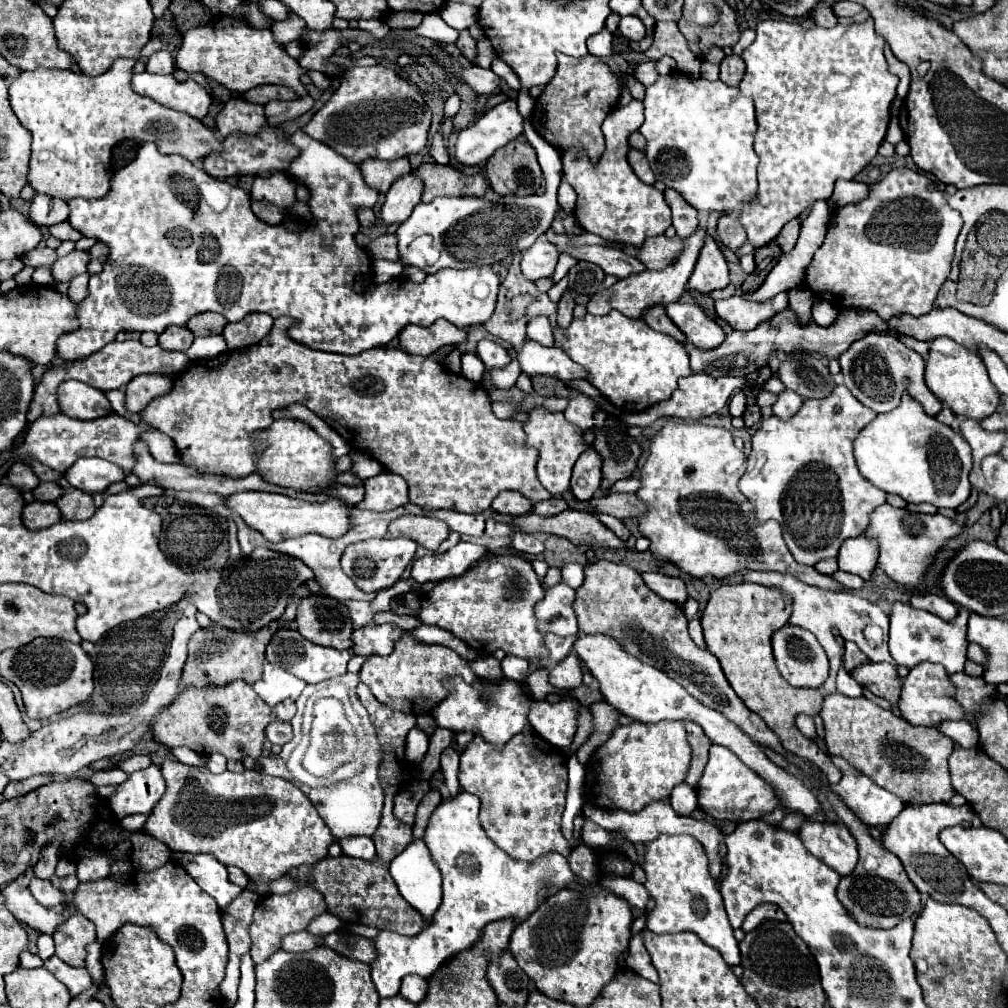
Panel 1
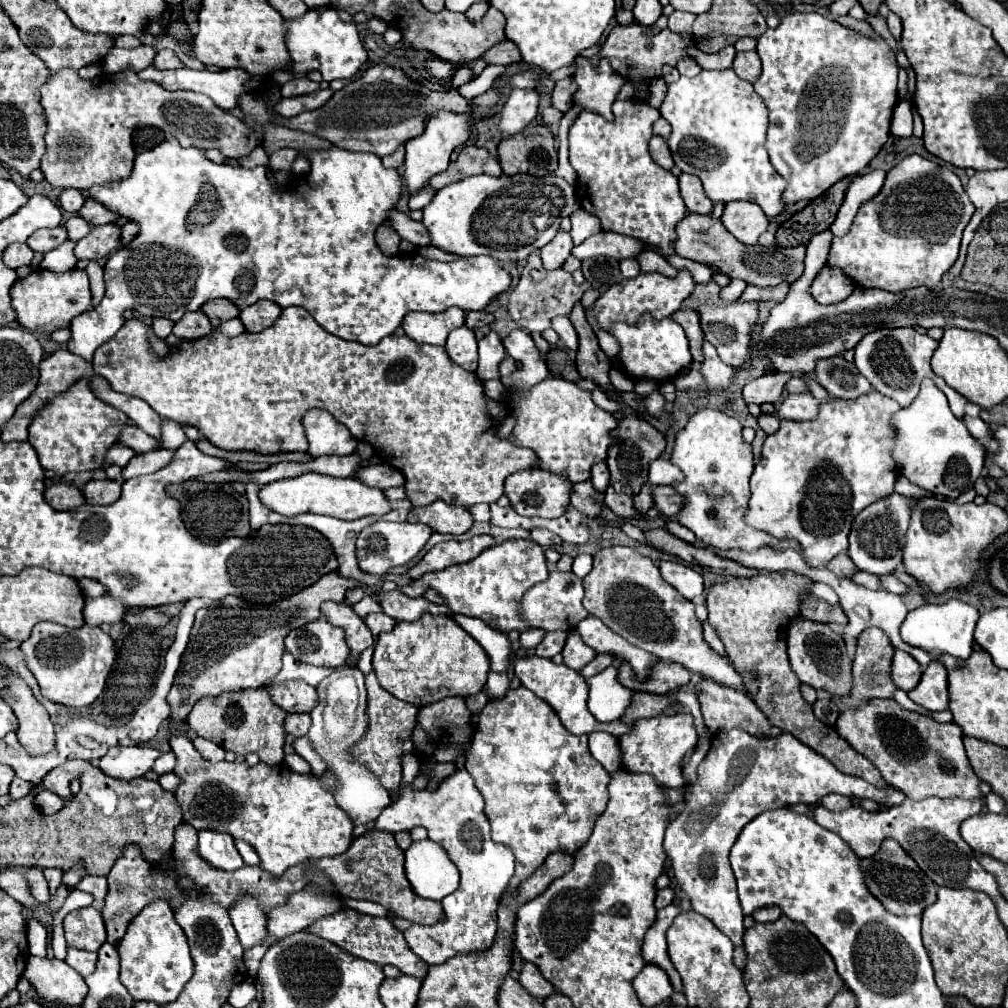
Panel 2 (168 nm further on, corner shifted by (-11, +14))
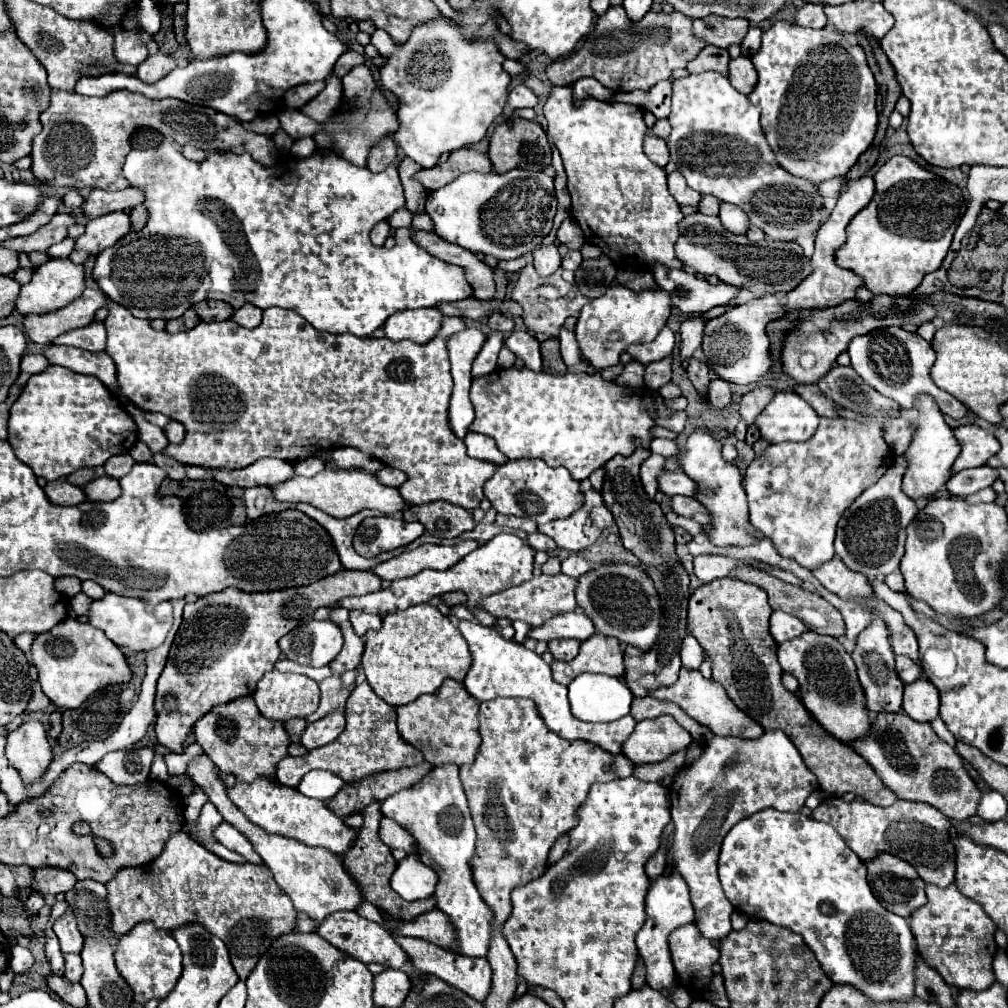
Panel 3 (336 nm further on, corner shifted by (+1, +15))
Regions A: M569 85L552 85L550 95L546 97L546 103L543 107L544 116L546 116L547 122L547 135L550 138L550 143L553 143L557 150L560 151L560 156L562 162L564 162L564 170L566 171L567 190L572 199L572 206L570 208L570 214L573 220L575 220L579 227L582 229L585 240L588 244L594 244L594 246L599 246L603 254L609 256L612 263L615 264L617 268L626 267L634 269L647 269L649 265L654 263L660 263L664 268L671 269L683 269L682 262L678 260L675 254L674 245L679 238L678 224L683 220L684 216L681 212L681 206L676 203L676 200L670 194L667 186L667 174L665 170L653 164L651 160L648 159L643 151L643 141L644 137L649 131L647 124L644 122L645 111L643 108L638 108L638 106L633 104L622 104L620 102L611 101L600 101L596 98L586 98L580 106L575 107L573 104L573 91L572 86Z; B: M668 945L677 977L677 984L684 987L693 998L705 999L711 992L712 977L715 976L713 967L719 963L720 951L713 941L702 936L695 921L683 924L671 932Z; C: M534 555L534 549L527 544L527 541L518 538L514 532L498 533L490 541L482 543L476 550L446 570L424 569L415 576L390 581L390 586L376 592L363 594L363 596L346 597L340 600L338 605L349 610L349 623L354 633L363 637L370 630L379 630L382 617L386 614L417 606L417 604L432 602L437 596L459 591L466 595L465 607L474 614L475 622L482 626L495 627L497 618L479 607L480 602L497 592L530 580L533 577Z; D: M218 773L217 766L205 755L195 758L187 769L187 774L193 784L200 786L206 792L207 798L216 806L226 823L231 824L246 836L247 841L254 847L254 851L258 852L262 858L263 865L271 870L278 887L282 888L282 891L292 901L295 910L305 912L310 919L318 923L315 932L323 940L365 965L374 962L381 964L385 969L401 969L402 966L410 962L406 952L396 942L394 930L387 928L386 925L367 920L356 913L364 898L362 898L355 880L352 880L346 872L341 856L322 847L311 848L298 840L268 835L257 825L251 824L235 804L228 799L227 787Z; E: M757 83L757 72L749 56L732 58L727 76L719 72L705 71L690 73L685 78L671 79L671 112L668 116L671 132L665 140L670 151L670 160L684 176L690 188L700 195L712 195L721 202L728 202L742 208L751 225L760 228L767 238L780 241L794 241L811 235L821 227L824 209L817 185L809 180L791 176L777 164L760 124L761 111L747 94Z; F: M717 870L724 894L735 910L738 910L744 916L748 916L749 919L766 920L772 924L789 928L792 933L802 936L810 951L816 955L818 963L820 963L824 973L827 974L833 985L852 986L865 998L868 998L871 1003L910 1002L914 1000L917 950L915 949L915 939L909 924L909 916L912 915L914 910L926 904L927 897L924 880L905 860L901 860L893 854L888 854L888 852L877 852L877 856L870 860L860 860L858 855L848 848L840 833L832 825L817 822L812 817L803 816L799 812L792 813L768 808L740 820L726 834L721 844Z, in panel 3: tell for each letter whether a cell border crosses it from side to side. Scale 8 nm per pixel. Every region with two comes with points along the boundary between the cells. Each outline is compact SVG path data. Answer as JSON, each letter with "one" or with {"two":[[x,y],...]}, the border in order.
{"A":"one","B":"one","C":{"two":[[349,611],[354,608],[362,609],[369,613],[377,613],[381,617]]},"D":{"two":[[355,911],[349,909],[334,911],[318,923]]},"E":{"two":[[727,76],[727,79],[739,91],[746,94]]},"F":{"two":[[864,861],[866,881],[873,895],[886,909],[908,919]]}}

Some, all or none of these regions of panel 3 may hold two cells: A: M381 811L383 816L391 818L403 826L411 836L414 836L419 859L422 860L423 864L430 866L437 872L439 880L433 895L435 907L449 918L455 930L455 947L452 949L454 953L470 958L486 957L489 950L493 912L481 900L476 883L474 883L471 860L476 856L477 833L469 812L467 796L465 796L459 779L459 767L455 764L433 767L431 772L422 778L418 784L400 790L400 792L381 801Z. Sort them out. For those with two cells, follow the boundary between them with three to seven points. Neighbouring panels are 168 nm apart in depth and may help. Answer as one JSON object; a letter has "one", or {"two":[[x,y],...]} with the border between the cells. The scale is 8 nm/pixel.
{"A":"one"}

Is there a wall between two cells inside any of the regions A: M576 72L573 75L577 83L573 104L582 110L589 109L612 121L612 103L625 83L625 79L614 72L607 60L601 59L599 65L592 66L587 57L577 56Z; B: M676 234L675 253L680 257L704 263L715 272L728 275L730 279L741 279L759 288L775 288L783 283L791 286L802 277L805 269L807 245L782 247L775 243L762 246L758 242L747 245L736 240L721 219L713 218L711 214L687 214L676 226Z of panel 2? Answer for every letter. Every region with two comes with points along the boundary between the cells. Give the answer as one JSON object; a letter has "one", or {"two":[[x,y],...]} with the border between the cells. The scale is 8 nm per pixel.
{"A":"one","B":"one"}

